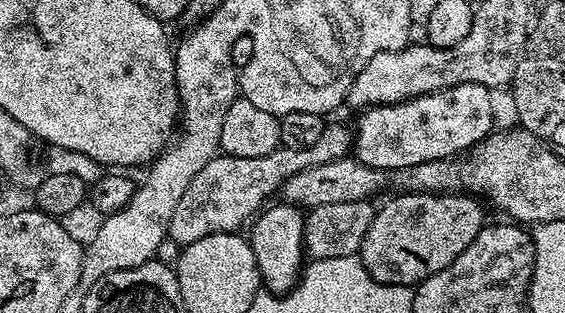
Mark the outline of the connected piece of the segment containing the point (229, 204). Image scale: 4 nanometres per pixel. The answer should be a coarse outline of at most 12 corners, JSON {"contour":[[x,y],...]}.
{"contour":[[329,121],[308,151],[218,154],[175,205],[168,238],[236,232],[295,173],[346,158]]}

